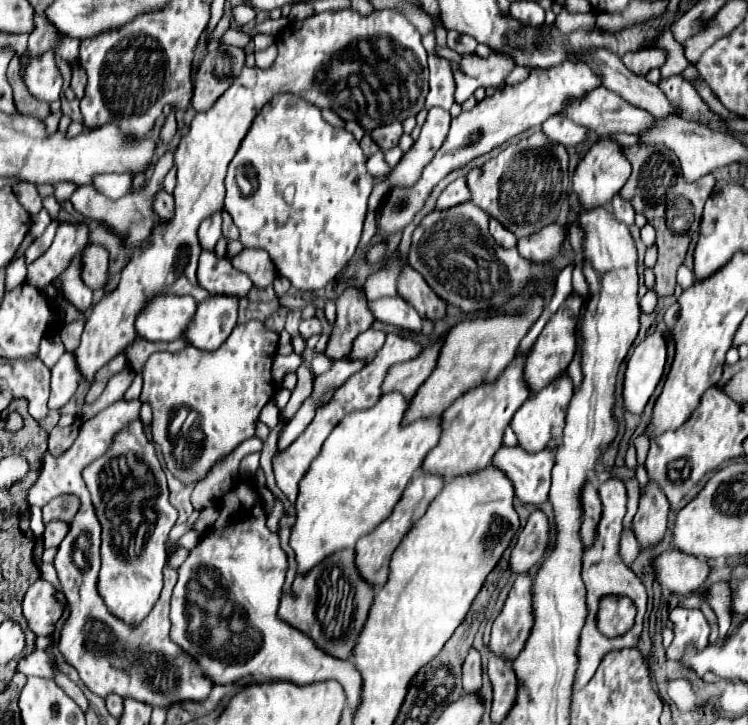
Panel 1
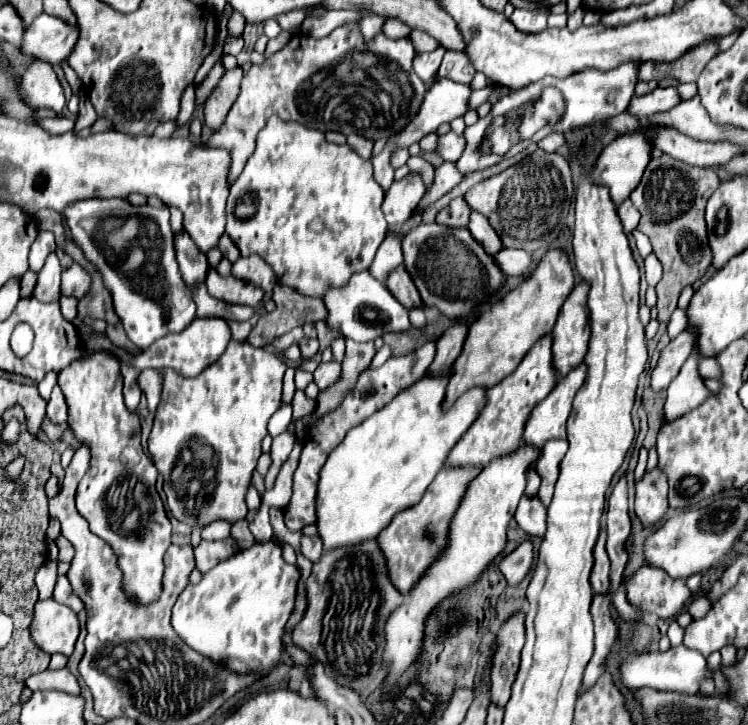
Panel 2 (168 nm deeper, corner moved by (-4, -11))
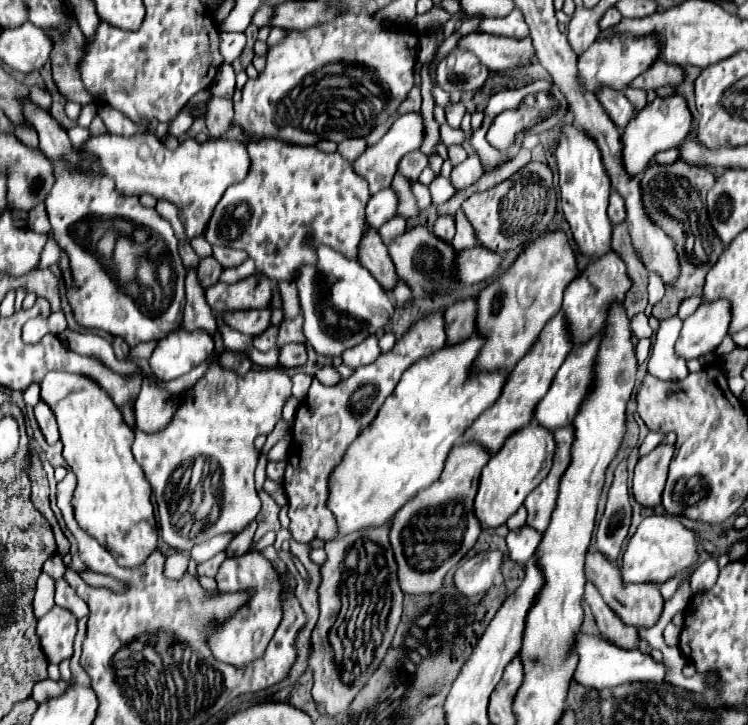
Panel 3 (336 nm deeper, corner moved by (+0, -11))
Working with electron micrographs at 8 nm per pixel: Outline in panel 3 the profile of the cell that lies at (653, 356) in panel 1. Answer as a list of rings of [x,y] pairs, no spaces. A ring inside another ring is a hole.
[[[727,300],[703,302],[695,314],[683,322],[681,336],[675,344],[677,356],[691,360],[715,350],[727,334],[731,310]]]

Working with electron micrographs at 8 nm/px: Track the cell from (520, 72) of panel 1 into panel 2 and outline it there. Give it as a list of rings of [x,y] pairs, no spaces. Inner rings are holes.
[[[489,84],[489,86],[481,88],[481,90],[475,90],[475,92],[471,92],[471,96],[469,96],[469,102],[467,102],[469,110],[475,110],[479,104],[483,104],[483,102],[489,98],[489,94],[491,94],[493,90],[495,90],[495,86],[493,86],[493,84]]]

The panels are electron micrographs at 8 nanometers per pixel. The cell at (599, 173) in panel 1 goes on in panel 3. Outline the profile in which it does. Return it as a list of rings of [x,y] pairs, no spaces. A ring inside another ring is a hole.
[[[675,94],[669,98],[655,98],[627,124],[627,128],[623,132],[621,156],[623,156],[625,172],[629,172],[629,176],[641,174],[657,152],[669,150],[669,148],[675,148],[677,144],[681,144],[687,138],[689,130],[691,130],[691,112],[689,112],[683,96]]]

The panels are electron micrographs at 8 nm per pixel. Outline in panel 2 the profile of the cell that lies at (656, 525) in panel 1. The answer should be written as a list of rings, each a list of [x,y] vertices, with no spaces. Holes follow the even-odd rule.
[[[653,468],[643,474],[637,482],[637,496],[635,496],[635,514],[639,520],[649,526],[655,520],[663,518],[667,512],[667,476],[663,470]]]

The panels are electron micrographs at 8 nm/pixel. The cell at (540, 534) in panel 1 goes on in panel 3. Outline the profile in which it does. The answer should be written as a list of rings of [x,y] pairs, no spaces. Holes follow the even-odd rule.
[[[499,550],[479,552],[465,560],[455,572],[455,588],[463,596],[477,596],[491,588],[495,576],[503,568],[503,554]]]

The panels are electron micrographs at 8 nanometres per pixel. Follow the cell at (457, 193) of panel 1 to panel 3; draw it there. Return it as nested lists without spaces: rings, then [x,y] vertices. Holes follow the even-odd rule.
[[[453,214],[439,216],[437,222],[435,222],[435,226],[433,226],[433,232],[435,232],[439,238],[451,242],[453,236],[455,236],[455,228],[453,228]]]

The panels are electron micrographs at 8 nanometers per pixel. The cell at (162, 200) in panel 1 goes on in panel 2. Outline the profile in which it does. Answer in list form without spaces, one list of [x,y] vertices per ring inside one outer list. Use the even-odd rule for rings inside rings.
[[[187,232],[175,234],[175,250],[177,250],[177,262],[179,262],[181,276],[183,276],[185,284],[193,290],[197,284],[205,282],[205,276],[209,270],[207,258],[193,244],[193,240],[189,240]]]

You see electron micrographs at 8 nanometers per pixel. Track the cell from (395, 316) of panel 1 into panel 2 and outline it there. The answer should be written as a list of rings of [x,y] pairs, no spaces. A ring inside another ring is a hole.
[[[367,270],[353,274],[351,280],[341,288],[329,288],[323,296],[323,302],[327,310],[327,328],[339,330],[345,340],[351,338],[355,342],[369,342],[387,332],[405,332],[411,328],[409,312],[395,300],[385,284],[375,280]]]

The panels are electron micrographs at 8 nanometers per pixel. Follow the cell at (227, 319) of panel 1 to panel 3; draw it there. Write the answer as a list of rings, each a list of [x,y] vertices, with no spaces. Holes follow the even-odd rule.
[[[179,328],[157,342],[149,366],[159,380],[173,380],[203,364],[213,348],[215,342],[209,332],[185,332],[185,328]]]

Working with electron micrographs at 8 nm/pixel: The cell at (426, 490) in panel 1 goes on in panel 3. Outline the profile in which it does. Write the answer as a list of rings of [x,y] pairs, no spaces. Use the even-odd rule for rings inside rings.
[[[457,442],[445,460],[441,476],[393,516],[389,540],[399,566],[399,586],[405,594],[437,592],[443,586],[445,574],[453,570],[477,542],[481,526],[473,516],[473,498],[479,474],[489,458],[491,454],[479,444]]]

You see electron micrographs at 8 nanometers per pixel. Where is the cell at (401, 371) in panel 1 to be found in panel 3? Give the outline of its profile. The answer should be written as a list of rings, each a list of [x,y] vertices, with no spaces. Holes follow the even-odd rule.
[[[467,298],[445,310],[445,334],[447,346],[459,344],[475,334],[475,318],[477,318],[477,302]]]

